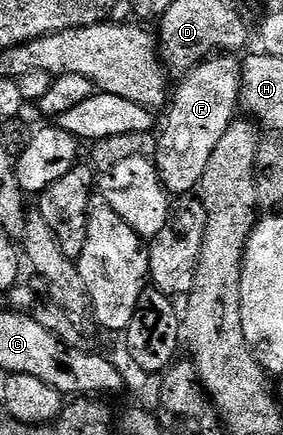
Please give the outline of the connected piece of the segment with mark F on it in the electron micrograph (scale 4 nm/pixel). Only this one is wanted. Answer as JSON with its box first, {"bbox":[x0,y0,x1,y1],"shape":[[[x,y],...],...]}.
{"bbox":[153,55,242,195],"shape":[[[212,55],[186,74],[176,89],[174,86],[166,110],[167,126],[158,134],[159,146],[153,158],[168,194],[187,195],[198,190],[201,175],[209,167],[209,155],[213,155],[221,135],[236,120],[242,74],[238,56]]]}

